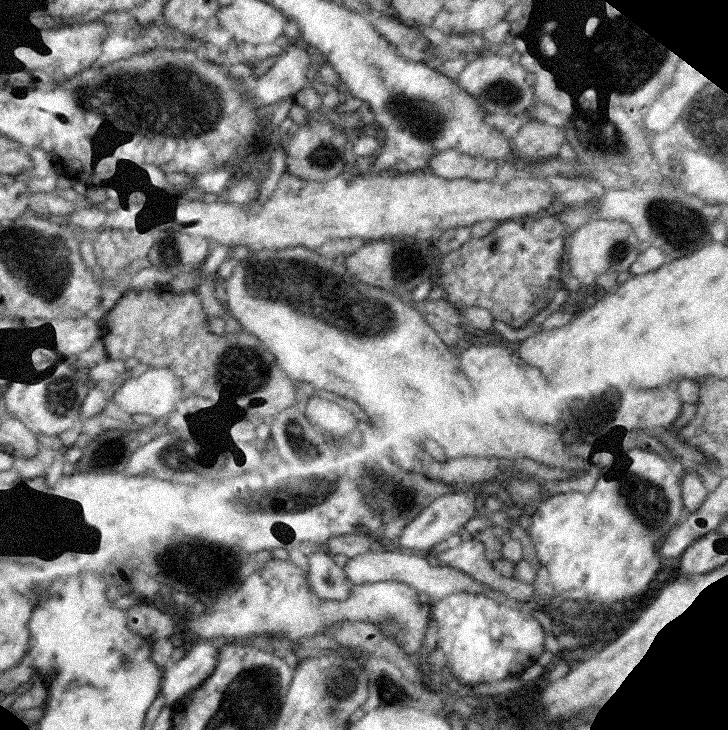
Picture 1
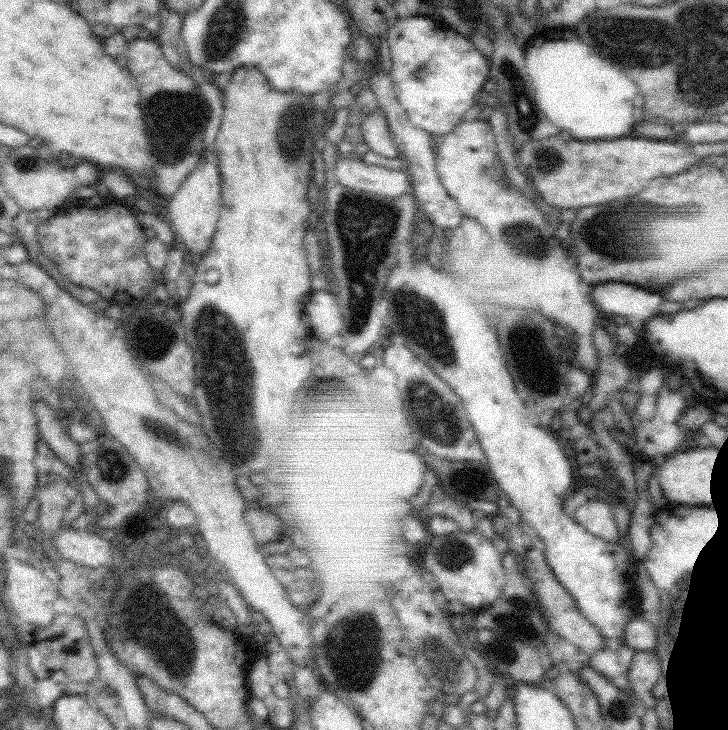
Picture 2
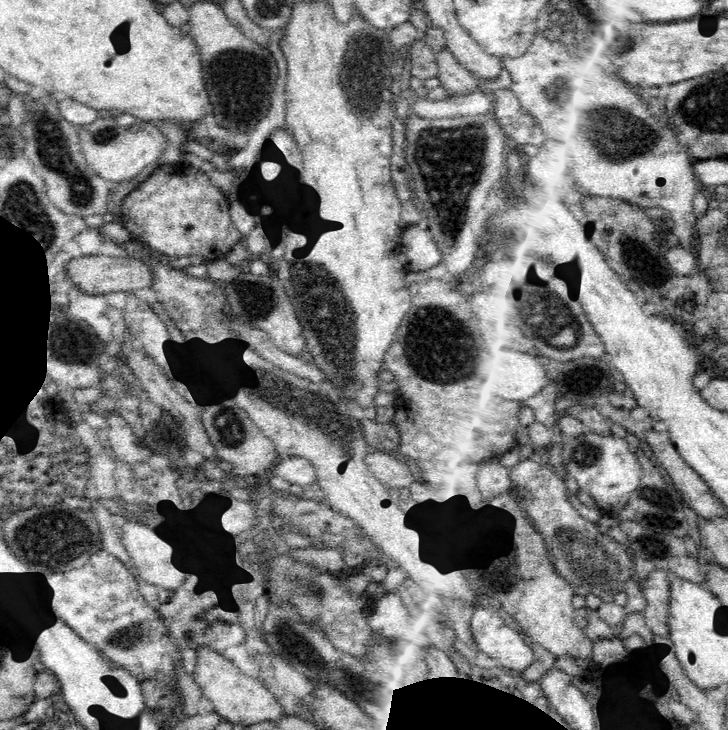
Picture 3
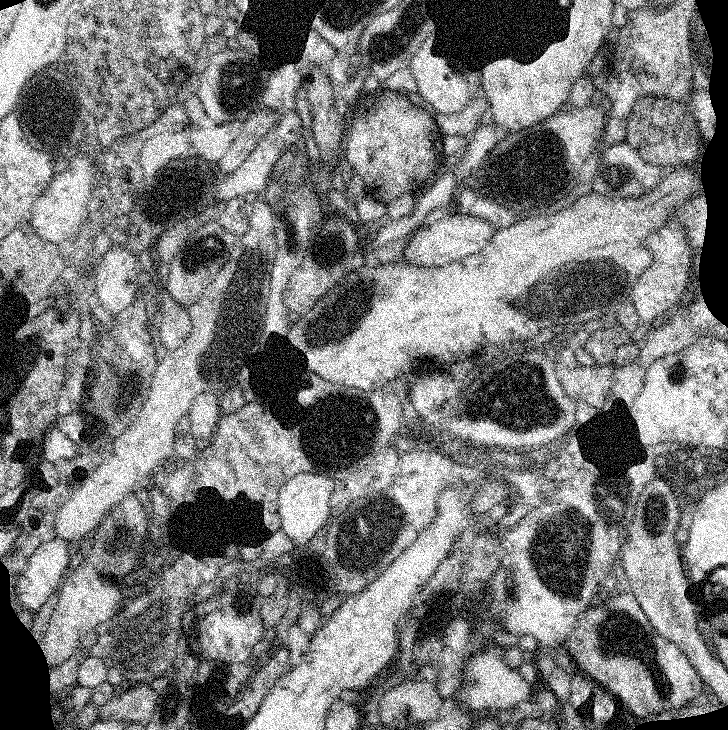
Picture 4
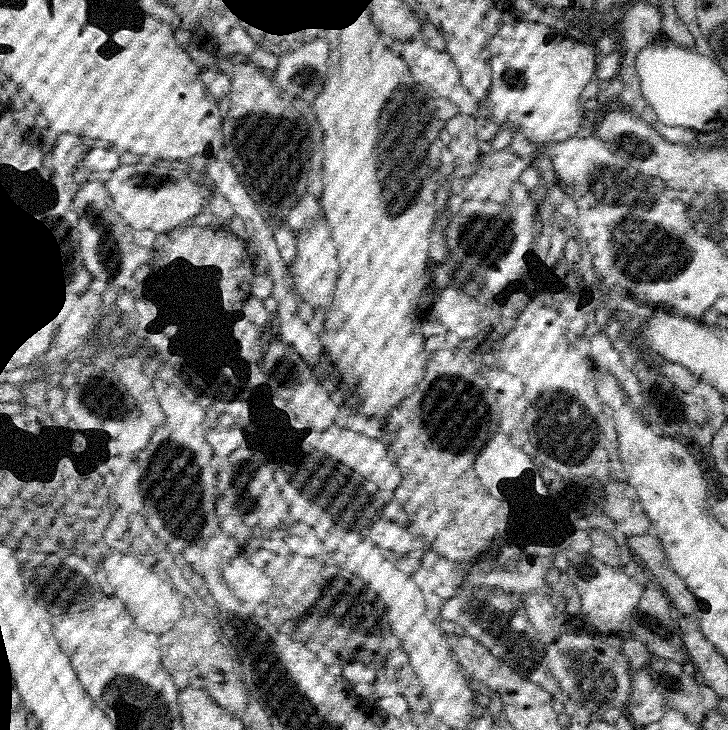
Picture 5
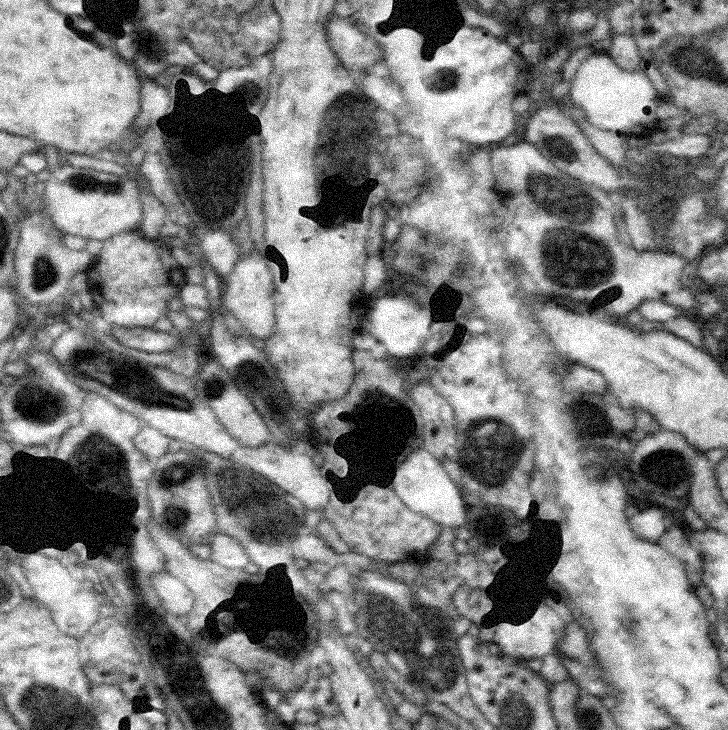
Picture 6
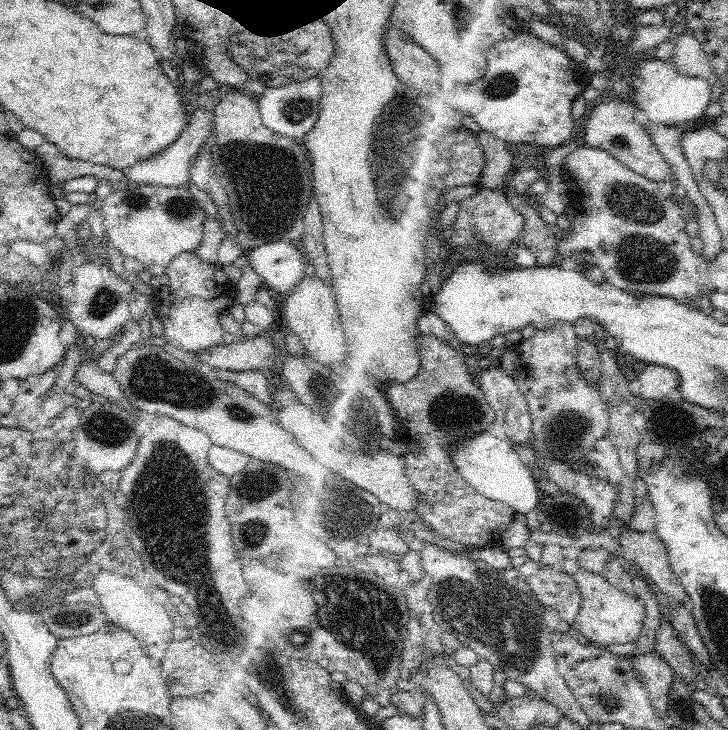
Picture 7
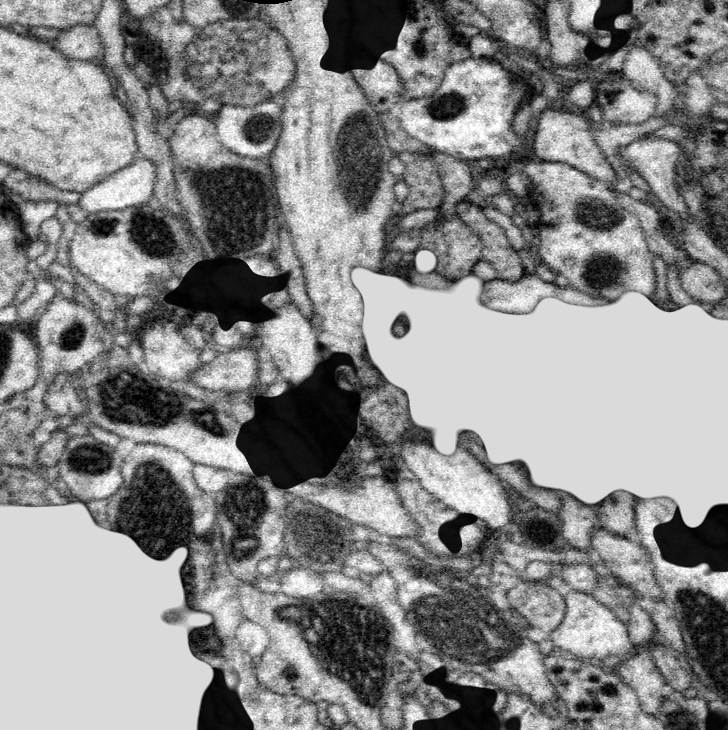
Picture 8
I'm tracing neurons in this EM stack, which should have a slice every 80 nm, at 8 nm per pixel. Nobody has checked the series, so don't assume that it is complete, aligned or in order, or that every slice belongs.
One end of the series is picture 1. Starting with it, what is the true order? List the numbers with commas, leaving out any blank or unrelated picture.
1, 2, 3, 4, 5, 6, 7, 8

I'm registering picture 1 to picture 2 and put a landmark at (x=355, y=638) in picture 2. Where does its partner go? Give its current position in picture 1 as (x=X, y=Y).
(x=43, y=266)

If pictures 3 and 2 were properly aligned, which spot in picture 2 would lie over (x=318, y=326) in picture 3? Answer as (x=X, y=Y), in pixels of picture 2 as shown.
(x=215, y=377)

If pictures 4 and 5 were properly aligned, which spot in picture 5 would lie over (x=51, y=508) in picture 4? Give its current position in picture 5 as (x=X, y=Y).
(x=431, y=715)

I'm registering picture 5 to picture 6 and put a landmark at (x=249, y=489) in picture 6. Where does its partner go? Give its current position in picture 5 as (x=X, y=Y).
(x=324, y=477)

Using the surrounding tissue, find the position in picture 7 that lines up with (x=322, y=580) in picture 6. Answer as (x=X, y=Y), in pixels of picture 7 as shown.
(x=405, y=573)

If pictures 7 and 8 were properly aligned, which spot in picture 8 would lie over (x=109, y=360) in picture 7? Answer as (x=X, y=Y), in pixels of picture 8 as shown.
(x=85, y=387)

